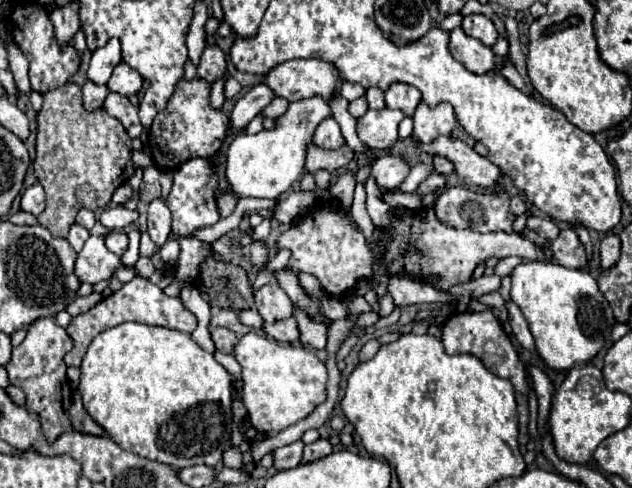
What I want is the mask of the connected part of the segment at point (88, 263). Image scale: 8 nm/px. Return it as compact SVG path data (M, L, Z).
M91 236L75 262L75 274L81 282L89 284L109 280L119 268L125 268L125 264L119 256L107 250L103 236Z

